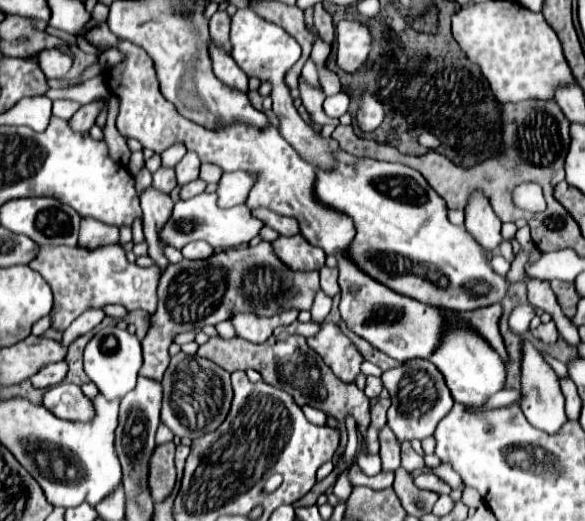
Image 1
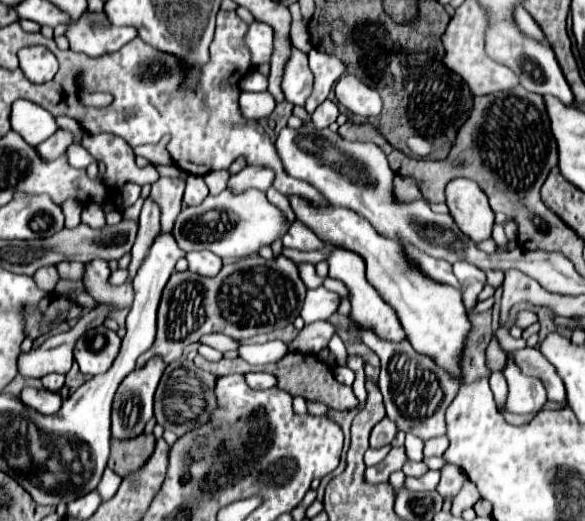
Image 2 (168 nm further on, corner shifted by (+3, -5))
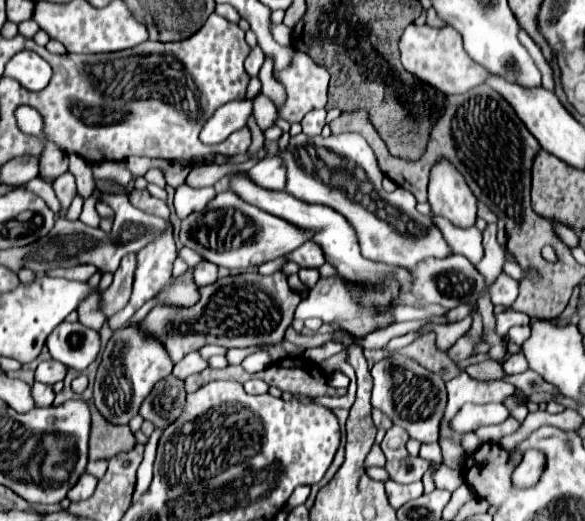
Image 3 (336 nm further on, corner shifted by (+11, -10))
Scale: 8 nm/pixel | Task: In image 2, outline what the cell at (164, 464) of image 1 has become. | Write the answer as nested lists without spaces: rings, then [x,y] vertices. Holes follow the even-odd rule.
[[[148,433],[130,441],[112,439],[112,455],[108,459],[108,467],[116,471],[120,477],[126,477],[152,455],[154,443],[156,443],[154,435],[148,435]]]

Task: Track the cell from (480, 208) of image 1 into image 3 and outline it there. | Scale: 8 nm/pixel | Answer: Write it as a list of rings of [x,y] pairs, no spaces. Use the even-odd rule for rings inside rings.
[[[446,160],[432,170],[428,184],[428,202],[434,216],[450,220],[458,228],[472,228],[478,218],[478,202],[464,176]]]

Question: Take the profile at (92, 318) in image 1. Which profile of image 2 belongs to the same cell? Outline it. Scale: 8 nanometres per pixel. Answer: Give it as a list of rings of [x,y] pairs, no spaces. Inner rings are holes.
[[[94,202],[84,204],[81,221],[90,227],[103,227],[106,224],[103,210]]]

